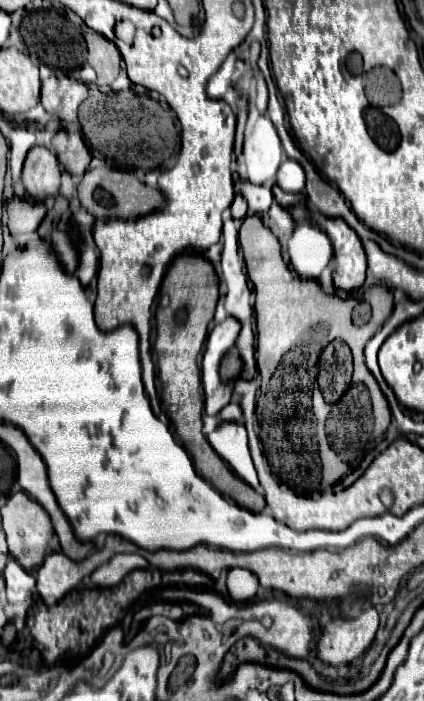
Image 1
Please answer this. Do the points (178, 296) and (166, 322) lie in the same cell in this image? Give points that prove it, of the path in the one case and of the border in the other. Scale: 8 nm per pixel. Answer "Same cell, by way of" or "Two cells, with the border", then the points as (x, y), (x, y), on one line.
Same cell, by way of (168, 309)

